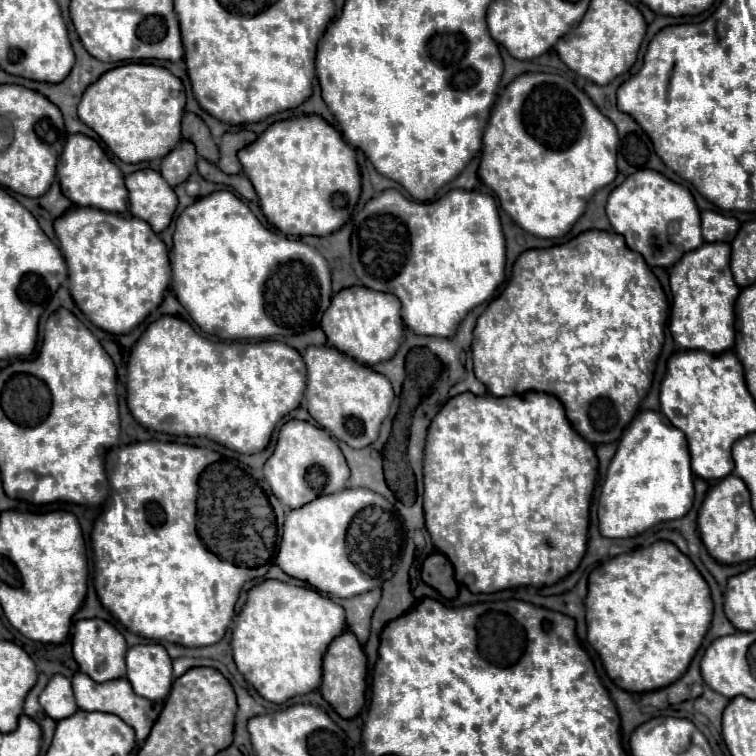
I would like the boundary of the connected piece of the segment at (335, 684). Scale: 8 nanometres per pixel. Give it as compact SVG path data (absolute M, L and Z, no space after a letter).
M344 632L328 646L328 652L324 656L324 674L322 674L320 692L340 718L354 718L364 706L364 690L366 690L364 650L360 642L356 642L356 636L352 632Z

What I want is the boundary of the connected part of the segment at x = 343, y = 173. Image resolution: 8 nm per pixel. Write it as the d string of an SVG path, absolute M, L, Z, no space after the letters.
M300 116L292 120L274 122L258 140L238 154L244 174L254 184L260 200L260 208L266 220L288 236L326 236L340 230L350 218L358 196L360 196L360 172L356 162L356 152L344 142L340 132L336 132L320 116Z

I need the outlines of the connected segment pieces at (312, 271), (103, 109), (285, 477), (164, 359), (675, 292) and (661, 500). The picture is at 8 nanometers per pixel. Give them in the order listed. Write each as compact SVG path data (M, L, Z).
M220 190L214 192L210 196L198 198L192 206L188 206L176 220L176 232L174 232L174 248L170 252L170 264L172 264L172 290L178 298L178 302L186 308L186 312L190 314L190 318L208 334L220 336L222 340L238 340L238 338L272 338L272 336L294 336L294 334L304 334L312 328L320 326L320 318L326 312L326 308L330 306L330 298L332 298L332 288L330 288L330 268L328 262L324 260L324 256L298 240L288 240L286 236L278 236L274 232L270 232L268 228L264 228L258 218L252 214L252 210L240 200L236 198L230 190Z
M130 62L108 70L88 86L78 104L78 116L122 162L138 164L164 158L180 142L184 104L184 86L172 72L154 64Z
M290 420L282 426L276 450L264 464L264 480L288 508L300 508L322 494L340 492L346 488L348 478L350 470L338 442L326 430L300 420Z
M162 316L156 322L152 322L146 332L142 334L142 338L136 342L136 346L132 348L130 360L128 360L128 378L130 378L130 388L128 388L128 410L132 412L132 416L136 418L136 422L148 430L156 430L156 432L164 432L170 436L190 436L190 438L208 438L212 442L218 442L230 450L236 450L240 454L258 454L262 452L268 444L270 438L274 434L276 424L290 414L292 410L296 410L302 404L302 396L304 396L304 382L306 382L306 370L304 370L304 360L298 354L298 350L294 350L292 346L278 342L278 340L262 340L262 342L212 342L204 336L200 336L186 320L176 318L176 316Z
M704 242L692 254L672 266L672 316L670 332L680 350L704 350L708 354L722 354L734 348L734 304L740 294L730 272L730 246L724 242Z
M652 410L640 412L626 428L618 444L618 452L608 466L608 476L602 486L602 496L598 504L600 534L604 538L634 538L660 522L678 520L686 516L686 512L692 508L692 502L694 502L694 476L690 470L690 454L684 434L680 434L680 430L676 430L672 424L666 424L662 414Z

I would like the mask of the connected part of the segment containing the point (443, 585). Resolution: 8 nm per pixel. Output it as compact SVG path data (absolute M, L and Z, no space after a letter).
M430 554L422 564L422 580L436 588L444 598L454 600L458 596L458 584L454 578L454 568L444 554Z

